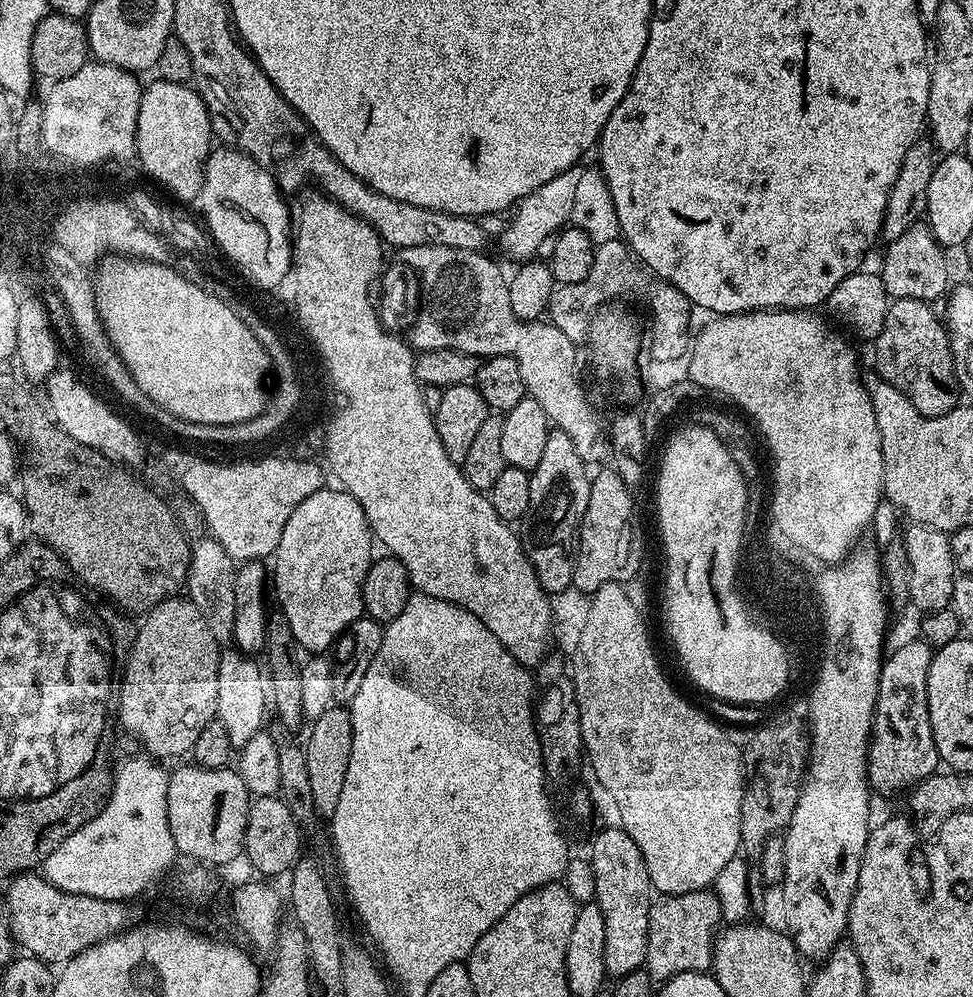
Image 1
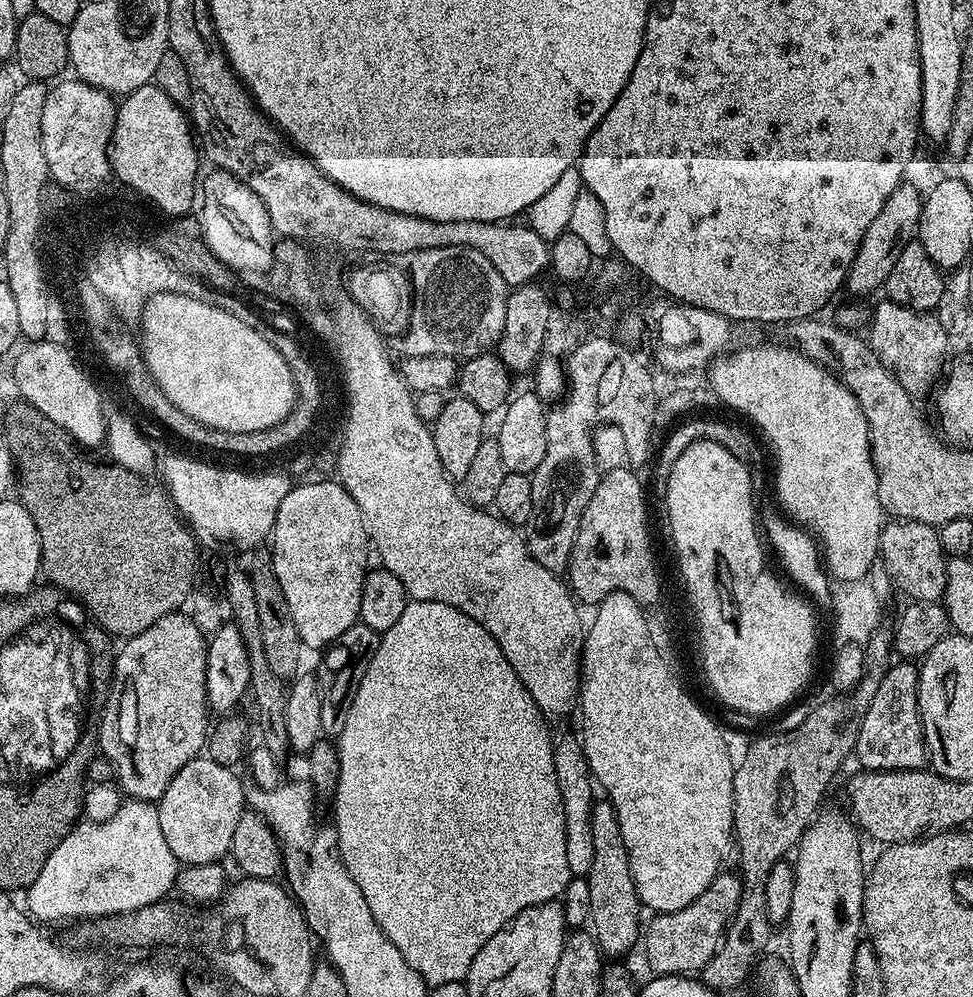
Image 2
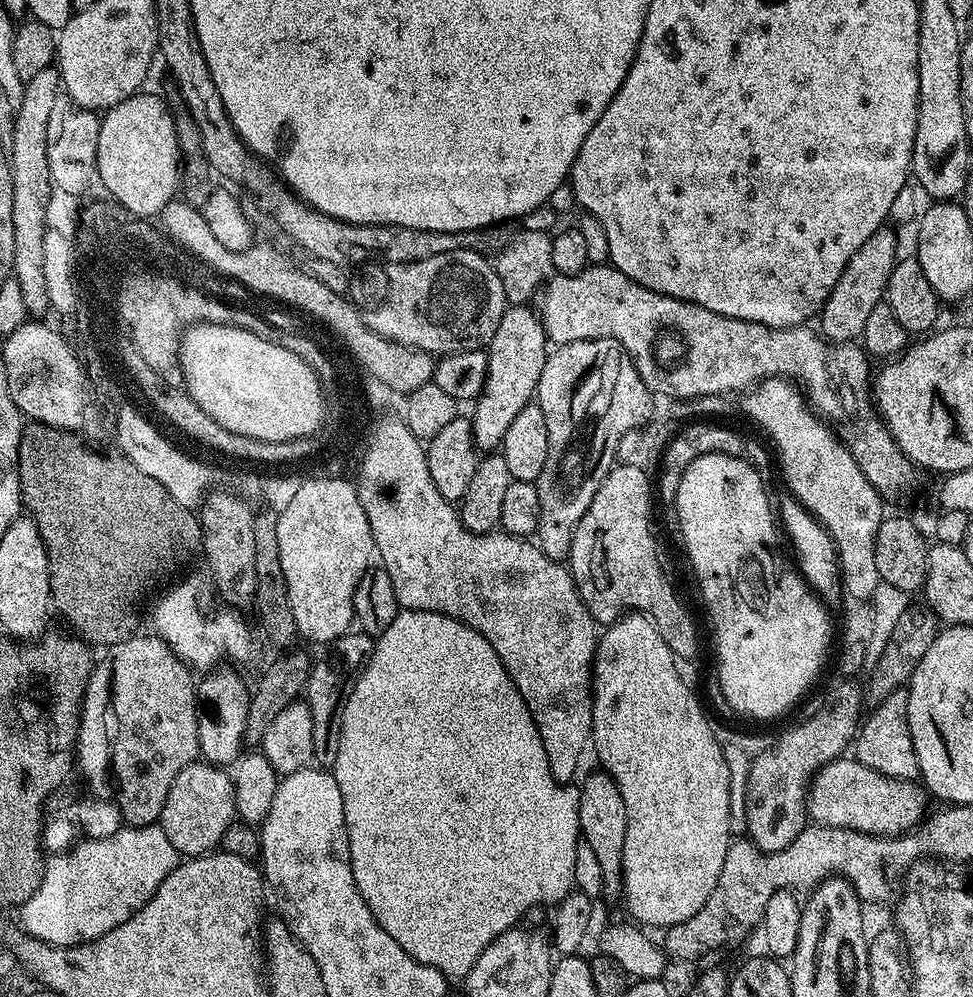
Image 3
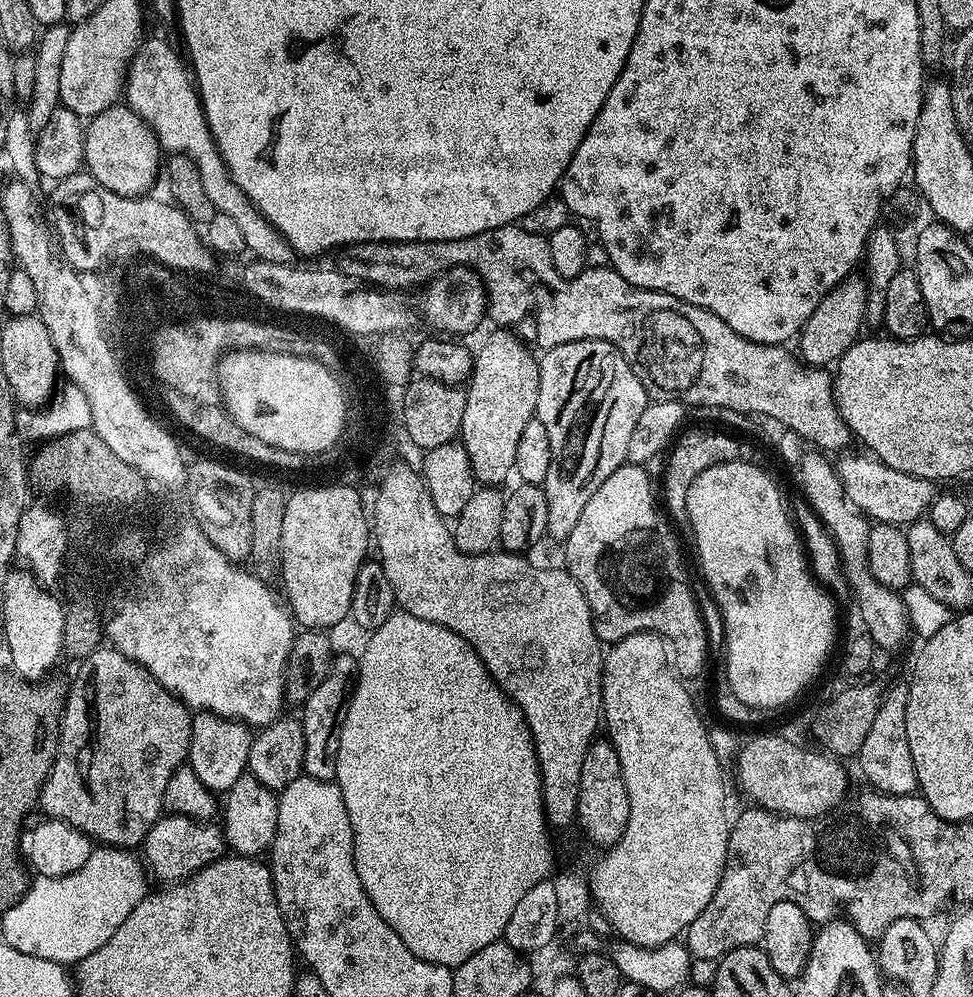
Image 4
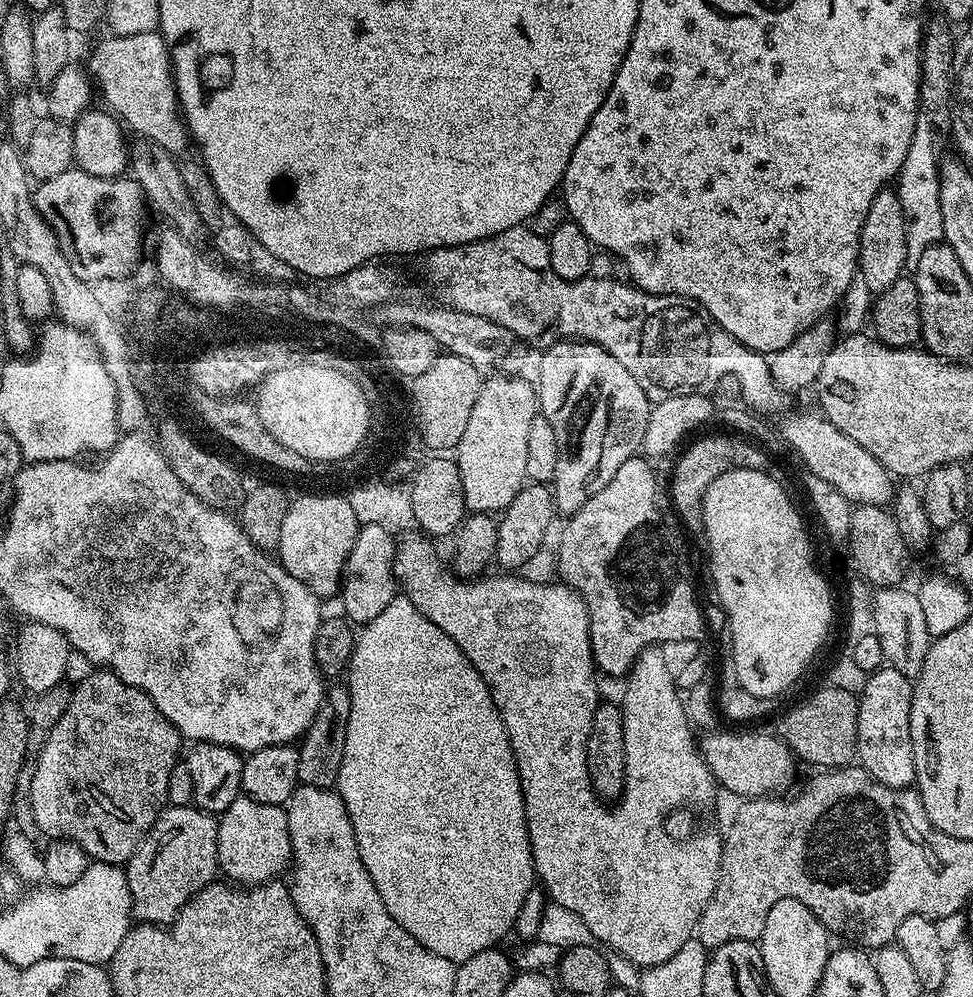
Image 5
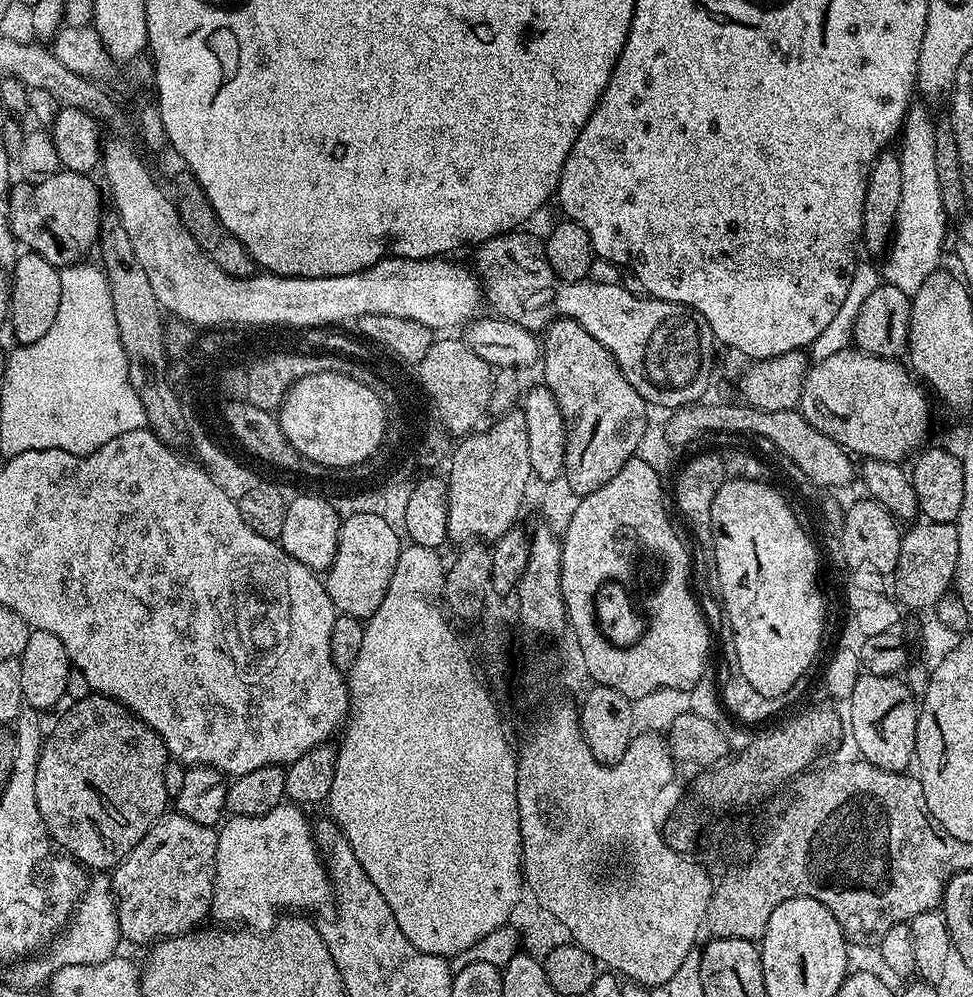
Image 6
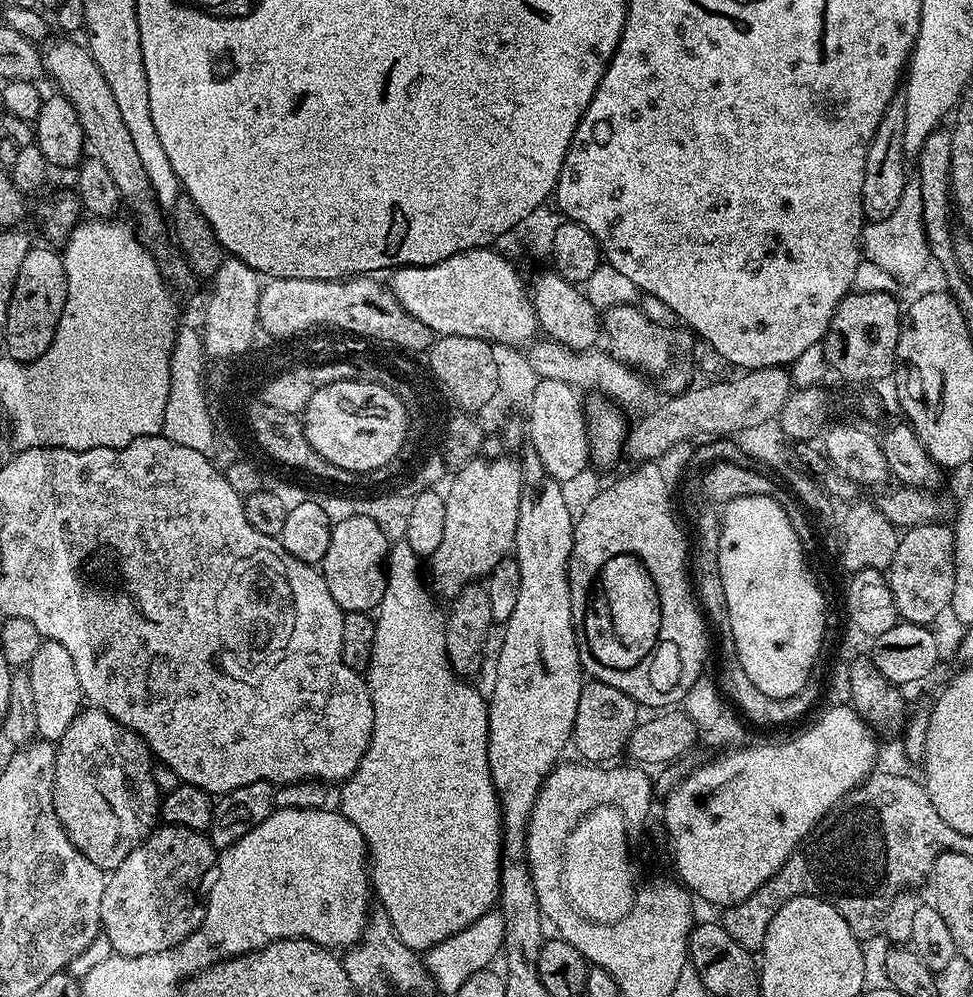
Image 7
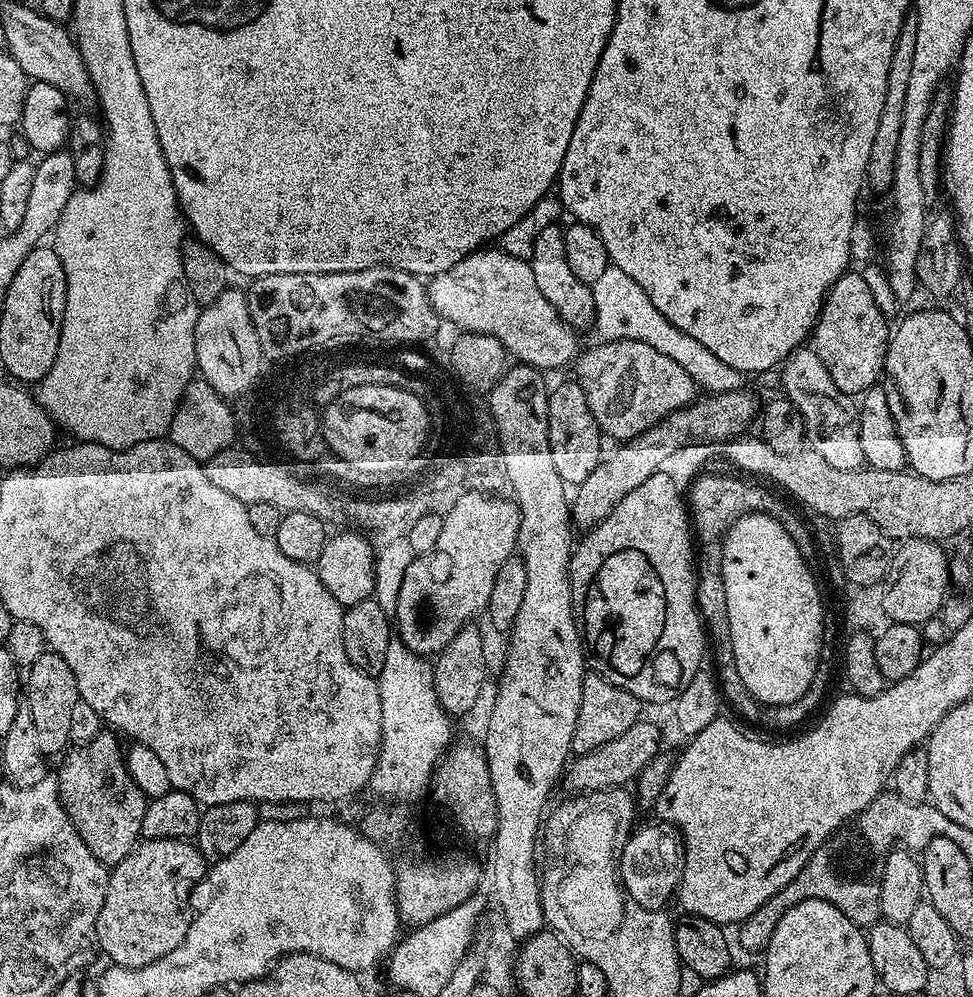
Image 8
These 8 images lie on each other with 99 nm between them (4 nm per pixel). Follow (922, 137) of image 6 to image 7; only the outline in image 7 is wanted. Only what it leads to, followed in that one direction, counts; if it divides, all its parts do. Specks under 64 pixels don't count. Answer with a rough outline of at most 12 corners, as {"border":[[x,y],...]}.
{"border":[[906,182],[895,212],[865,225],[863,259],[904,286],[929,266],[922,194]]}

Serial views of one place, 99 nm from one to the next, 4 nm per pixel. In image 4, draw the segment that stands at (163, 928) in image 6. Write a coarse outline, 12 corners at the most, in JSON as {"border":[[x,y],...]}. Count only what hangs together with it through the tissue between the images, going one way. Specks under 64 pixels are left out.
{"border":[[161,815],[142,845],[147,871],[185,880],[225,855],[224,829]]}

